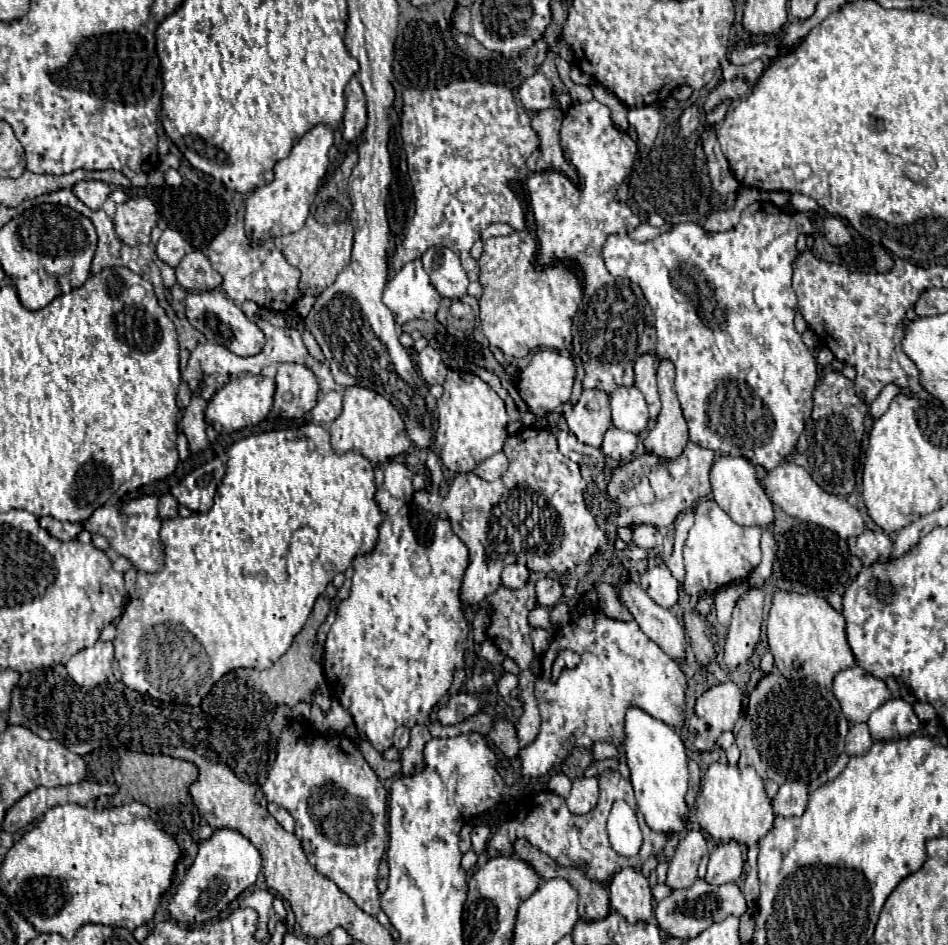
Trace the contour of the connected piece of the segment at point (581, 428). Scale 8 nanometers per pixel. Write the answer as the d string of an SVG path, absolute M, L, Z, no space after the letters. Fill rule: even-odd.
M582 390L572 414L566 420L570 432L580 442L600 448L604 432L612 426L608 394L602 390Z

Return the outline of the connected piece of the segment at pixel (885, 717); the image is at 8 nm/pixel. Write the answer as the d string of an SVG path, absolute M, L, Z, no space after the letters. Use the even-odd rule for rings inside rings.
M896 698L884 702L878 710L870 714L868 728L874 740L892 740L896 736L904 738L914 734L920 728L920 720L916 718L908 702ZM896 720L898 720L898 732L896 732Z

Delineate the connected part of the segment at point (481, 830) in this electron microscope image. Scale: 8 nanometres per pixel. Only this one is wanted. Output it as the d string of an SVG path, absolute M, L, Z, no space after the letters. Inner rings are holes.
M488 824L474 826L474 830L472 830L472 848L474 848L474 852L480 854L486 848L488 838L490 838L490 826Z

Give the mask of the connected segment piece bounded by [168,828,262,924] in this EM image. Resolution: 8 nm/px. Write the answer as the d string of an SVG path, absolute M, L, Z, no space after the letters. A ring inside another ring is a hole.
M230 828L216 830L210 840L200 844L194 864L188 868L176 894L168 902L168 910L180 924L208 922L214 916L218 916L238 894L254 886L260 870L262 870L260 852L248 838Z

